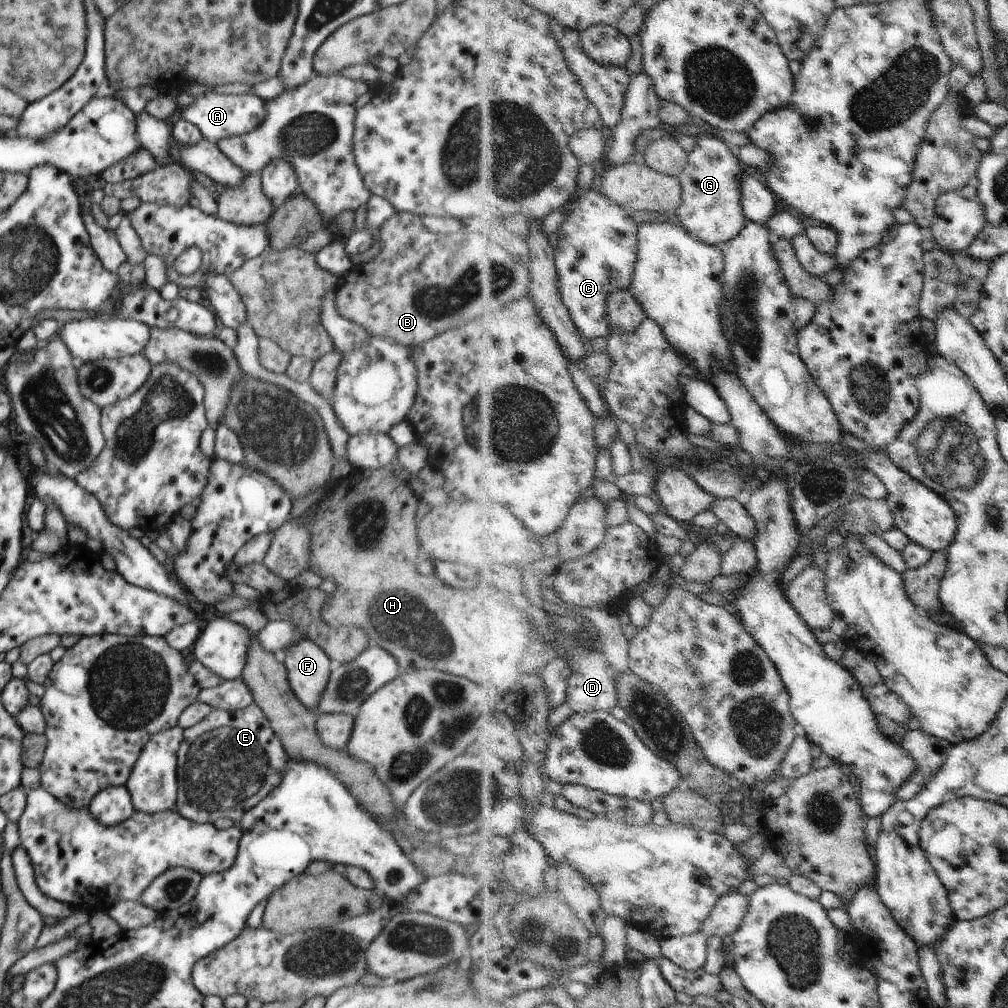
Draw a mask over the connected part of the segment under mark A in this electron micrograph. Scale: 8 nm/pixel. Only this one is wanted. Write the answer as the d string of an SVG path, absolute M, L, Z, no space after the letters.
M208 93L192 102L190 106L180 108L182 110L180 116L197 126L204 139L217 143L223 138L248 134L254 128L260 128L260 124L266 118L266 106L264 104L266 101L252 93L244 93L243 95Z

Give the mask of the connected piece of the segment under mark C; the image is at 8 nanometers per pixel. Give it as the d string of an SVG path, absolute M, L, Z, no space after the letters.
M590 189L580 196L559 228L556 258L563 301L578 330L592 340L612 335L608 316L610 298L619 291L630 289L635 281L640 228L627 210L627 207L612 201L603 191Z

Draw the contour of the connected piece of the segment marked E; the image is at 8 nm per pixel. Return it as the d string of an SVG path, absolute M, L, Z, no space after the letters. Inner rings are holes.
M252 701L252 704L246 706L246 708L238 709L235 711L226 711L226 710L218 710L212 709L212 712L205 716L198 724L191 726L190 728L184 729L183 741L180 743L179 750L177 752L178 764L177 764L177 801L175 804L174 810L187 818L188 820L193 820L197 823L210 823L220 822L220 818L230 818L234 821L238 827L240 827L240 823L242 820L242 816L247 810L250 810L253 806L256 806L258 802L262 802L280 782L282 782L282 776L284 776L284 770L286 770L286 764L288 764L288 755L284 750L280 739L274 734L272 730L270 721L266 718L262 709Z

